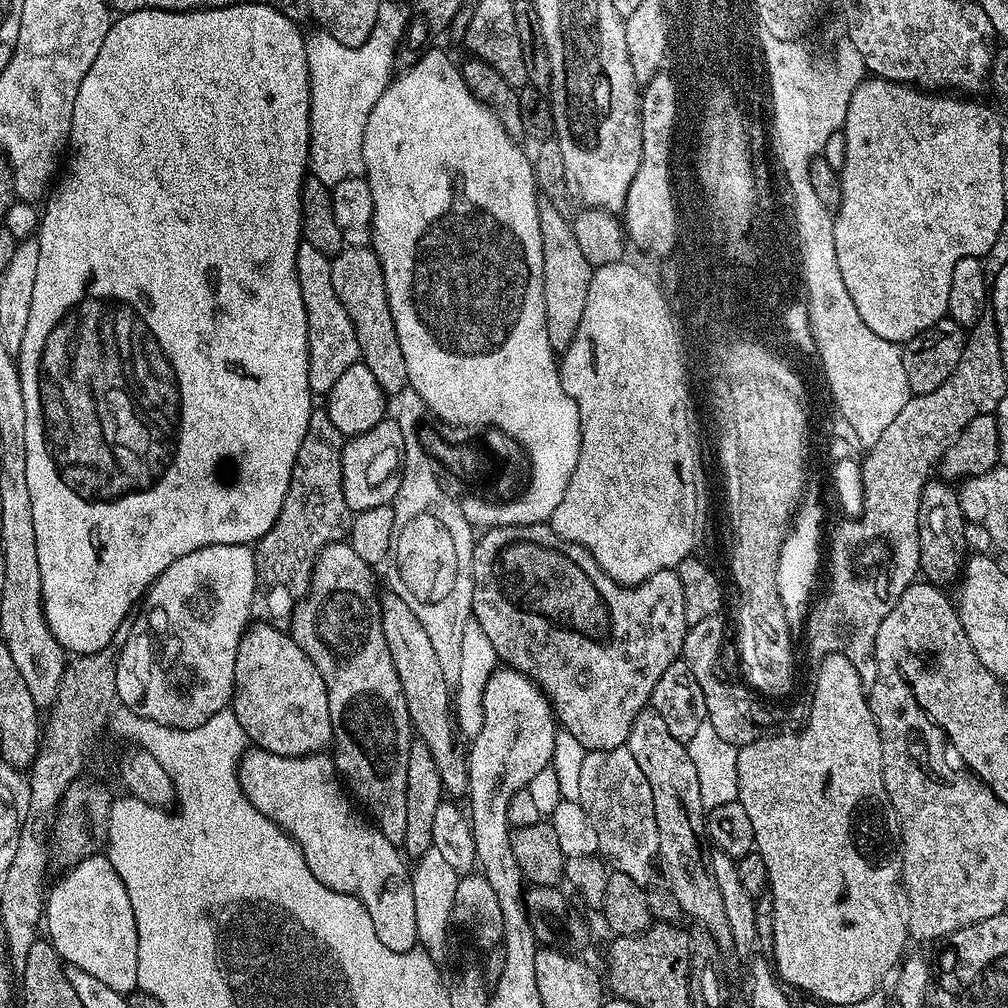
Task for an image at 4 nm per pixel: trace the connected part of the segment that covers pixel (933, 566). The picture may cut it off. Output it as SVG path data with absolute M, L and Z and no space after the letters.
M929 479L924 484L918 508L920 572L927 583L945 587L961 575L969 551L964 528L966 521L962 514L959 491L941 479Z

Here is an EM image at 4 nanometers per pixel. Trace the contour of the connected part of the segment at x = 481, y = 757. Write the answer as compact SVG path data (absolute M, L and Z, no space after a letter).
M507 666L497 667L486 682L482 694L482 714L482 726L478 734L471 737L472 749L466 752L466 808L470 813L478 866L490 886L494 886L494 894L498 894L504 923L509 929L524 930L528 926L528 914L524 911L526 884L510 846L513 827L506 818L506 806L510 806L510 798L514 798L520 788L528 787L530 778L538 774L538 770L551 765L558 721L552 703L542 689L528 676Z

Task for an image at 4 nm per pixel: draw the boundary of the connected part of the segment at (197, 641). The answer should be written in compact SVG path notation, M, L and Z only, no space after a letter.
M215 544L194 550L182 558L178 558L162 575L152 583L148 589L134 619L131 621L132 629L124 640L124 645L118 648L116 658L116 700L125 709L136 712L142 718L152 719L162 726L176 728L197 728L202 726L214 714L229 707L232 699L232 683L234 682L234 662L238 654L238 642L249 627L252 616L252 603L258 600L258 585L256 582L256 553L246 544Z

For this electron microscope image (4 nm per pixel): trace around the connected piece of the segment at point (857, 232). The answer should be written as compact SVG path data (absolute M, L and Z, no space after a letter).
M865 78L857 84L846 110L842 129L846 138L846 162L838 169L842 198L840 207L834 212L834 254L838 254L838 270L842 270L842 282L846 282L846 290L850 290L850 298L854 298L858 314L862 314L862 322L866 322L866 326L870 326L878 338L886 338L897 346L922 334L922 330L930 330L934 322L948 316L950 278L954 278L954 266L958 266L958 262L967 256L984 257L990 246L994 246L994 238L998 238L998 230L1002 230L1002 222L1006 219L1006 203L1002 192L1002 164L1006 153L1004 128L999 120L1001 117L995 111L992 113L986 105L975 104L972 100L975 99L957 98L952 94L933 94L916 86L898 84L894 80Z

